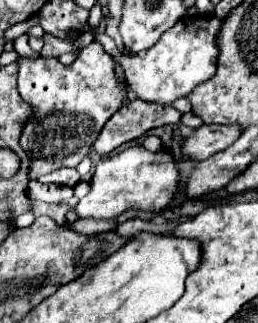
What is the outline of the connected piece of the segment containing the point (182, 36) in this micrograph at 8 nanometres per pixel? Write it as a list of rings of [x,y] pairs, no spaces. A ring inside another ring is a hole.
[[[190,16],[176,22],[176,26],[172,26],[172,30],[168,30],[168,34],[164,34],[164,38],[160,38],[160,42],[152,46],[144,58],[122,54],[116,50],[114,58],[124,68],[128,88],[140,100],[158,104],[172,104],[176,98],[186,96],[194,86],[212,78],[216,72],[216,60],[218,60],[216,36],[220,26],[222,20],[218,20],[216,16],[212,18]]]

